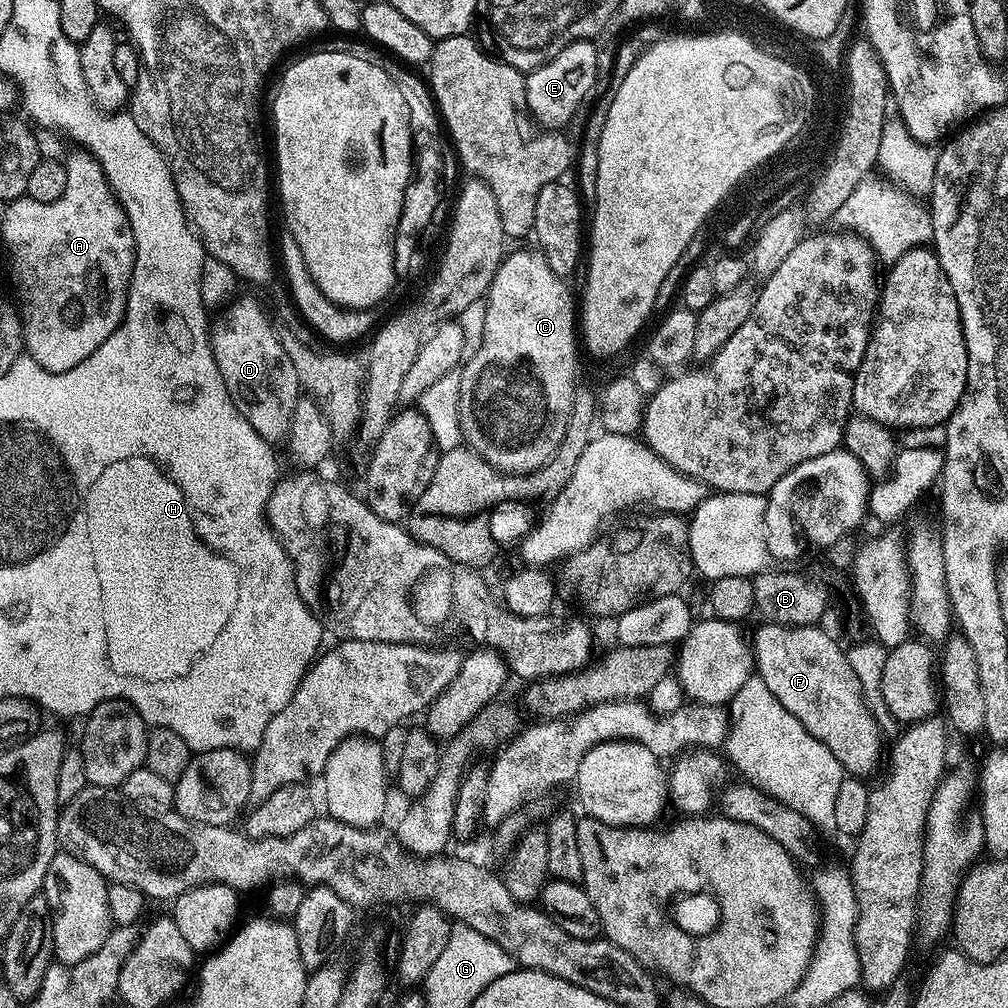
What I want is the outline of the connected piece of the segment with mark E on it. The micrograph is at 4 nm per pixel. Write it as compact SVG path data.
M575 40L552 60L533 68L524 77L526 102L533 120L545 130L564 130L576 116L580 103L592 92L596 84L598 55L592 40Z

